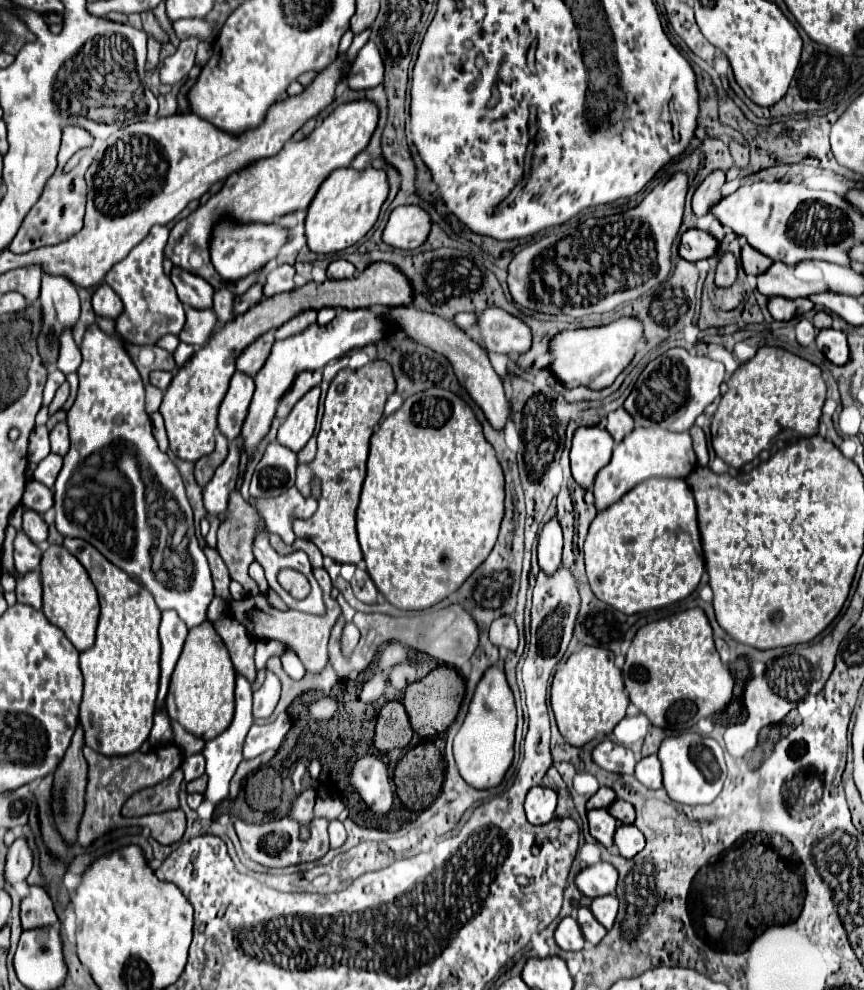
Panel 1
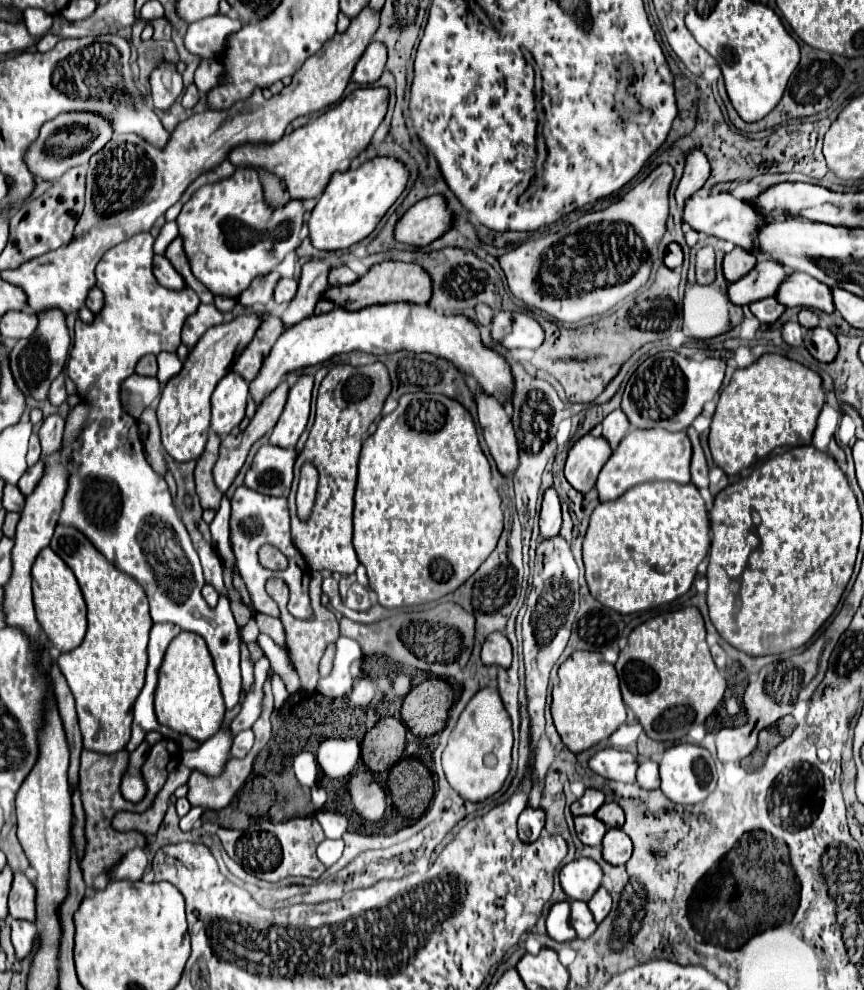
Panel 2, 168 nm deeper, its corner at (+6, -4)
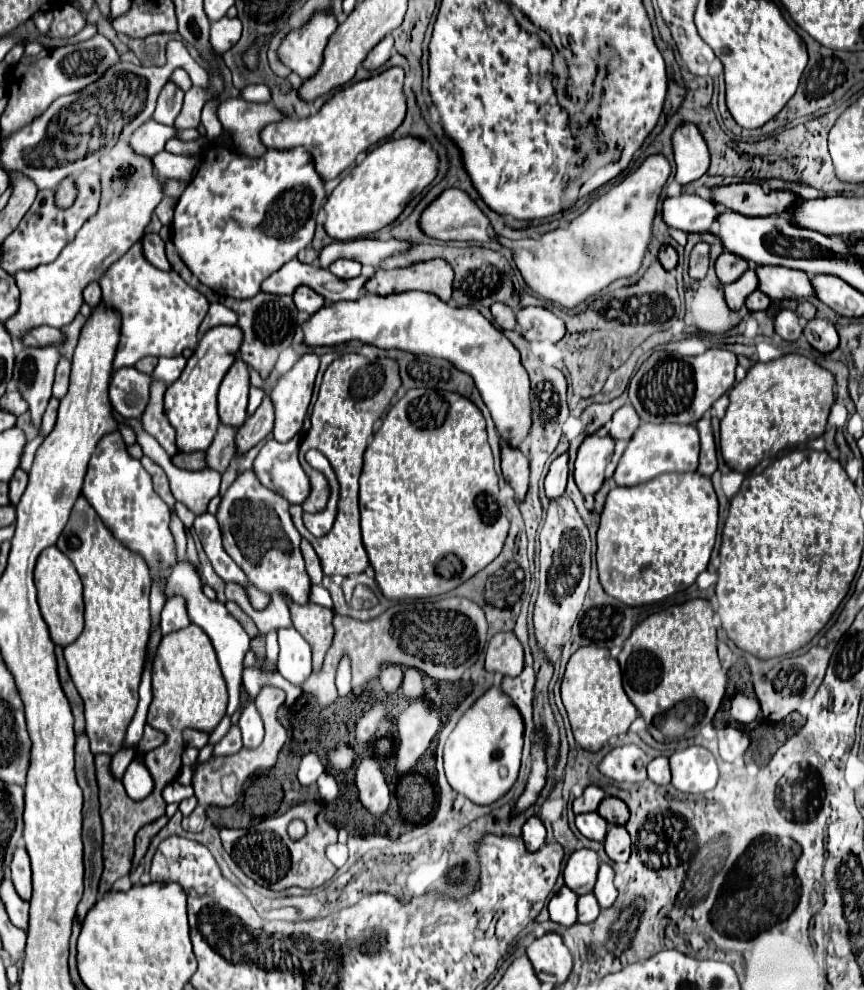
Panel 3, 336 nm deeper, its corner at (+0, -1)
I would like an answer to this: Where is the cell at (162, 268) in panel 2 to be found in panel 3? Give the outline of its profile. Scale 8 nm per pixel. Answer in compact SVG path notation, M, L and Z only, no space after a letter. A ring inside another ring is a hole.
M145 233L141 245L143 245L143 255L151 265L155 265L157 269L163 269L163 271L171 269L167 257L165 257L165 243L163 243L163 239L159 235Z

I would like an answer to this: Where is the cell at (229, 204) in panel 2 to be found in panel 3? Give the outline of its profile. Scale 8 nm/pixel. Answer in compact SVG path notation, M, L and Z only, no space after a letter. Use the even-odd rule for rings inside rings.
M211 143L207 145L203 151L201 151L201 165L199 165L199 171L197 175L191 179L191 183L185 187L185 191L181 193L177 205L175 205L175 215L173 215L173 233L171 233L171 241L181 257L181 261L191 269L191 273L207 287L211 287L217 295L221 297L235 297L235 299L251 299L253 295L257 295L261 291L261 283L271 275L275 273L277 269L281 269L287 261L295 259L297 253L301 249L305 249L311 239L313 239L313 233L315 233L315 219L317 219L317 213L319 209L323 207L327 199L327 191L325 191L325 181L319 177L319 173L315 171L315 163L313 163L313 157L311 153L305 149L305 147L295 147L295 149L285 149L285 151L279 151L279 149L267 149L261 157L257 159L251 159L251 157L245 157L243 153L239 153L237 149L231 149L231 147L223 147L219 143Z

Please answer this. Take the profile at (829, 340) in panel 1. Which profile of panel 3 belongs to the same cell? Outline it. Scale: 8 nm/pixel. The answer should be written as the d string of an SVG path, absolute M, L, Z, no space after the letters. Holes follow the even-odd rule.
M819 317L807 321L807 325L803 329L803 335L811 343L811 347L815 347L821 353L831 353L839 345L839 337L837 337L837 331L835 331L833 323L829 323L825 319L819 319Z

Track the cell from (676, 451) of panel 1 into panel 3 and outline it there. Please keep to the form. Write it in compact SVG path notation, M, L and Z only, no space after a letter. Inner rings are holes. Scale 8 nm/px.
M640 421L639 429L629 441L615 471L615 483L621 487L641 485L661 473L697 471L699 465L699 433L696 423L649 423Z

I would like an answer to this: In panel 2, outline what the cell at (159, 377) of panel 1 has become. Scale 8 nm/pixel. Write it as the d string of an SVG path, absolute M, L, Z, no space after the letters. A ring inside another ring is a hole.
M133 374L121 386L121 402L131 416L139 418L141 412L159 396L159 392L161 384L157 378Z

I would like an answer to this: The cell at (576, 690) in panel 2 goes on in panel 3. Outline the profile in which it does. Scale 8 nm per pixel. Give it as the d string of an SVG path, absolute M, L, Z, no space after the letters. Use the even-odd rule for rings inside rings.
M581 647L575 651L567 663L561 697L569 713L575 741L587 751L599 751L611 737L627 733L629 725L637 719L637 709L621 685L619 663L609 655L609 649Z

